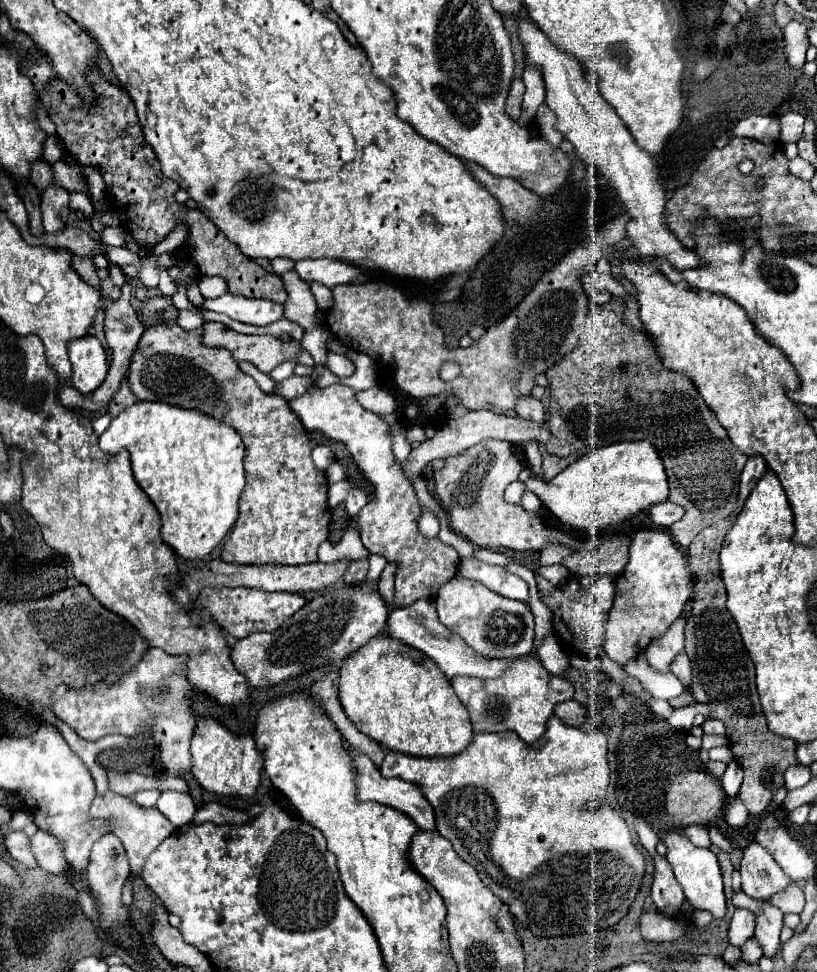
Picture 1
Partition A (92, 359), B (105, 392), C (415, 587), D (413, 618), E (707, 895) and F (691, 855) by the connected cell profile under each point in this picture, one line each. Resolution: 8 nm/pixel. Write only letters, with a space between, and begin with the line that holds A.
A
B
C
D
E F

